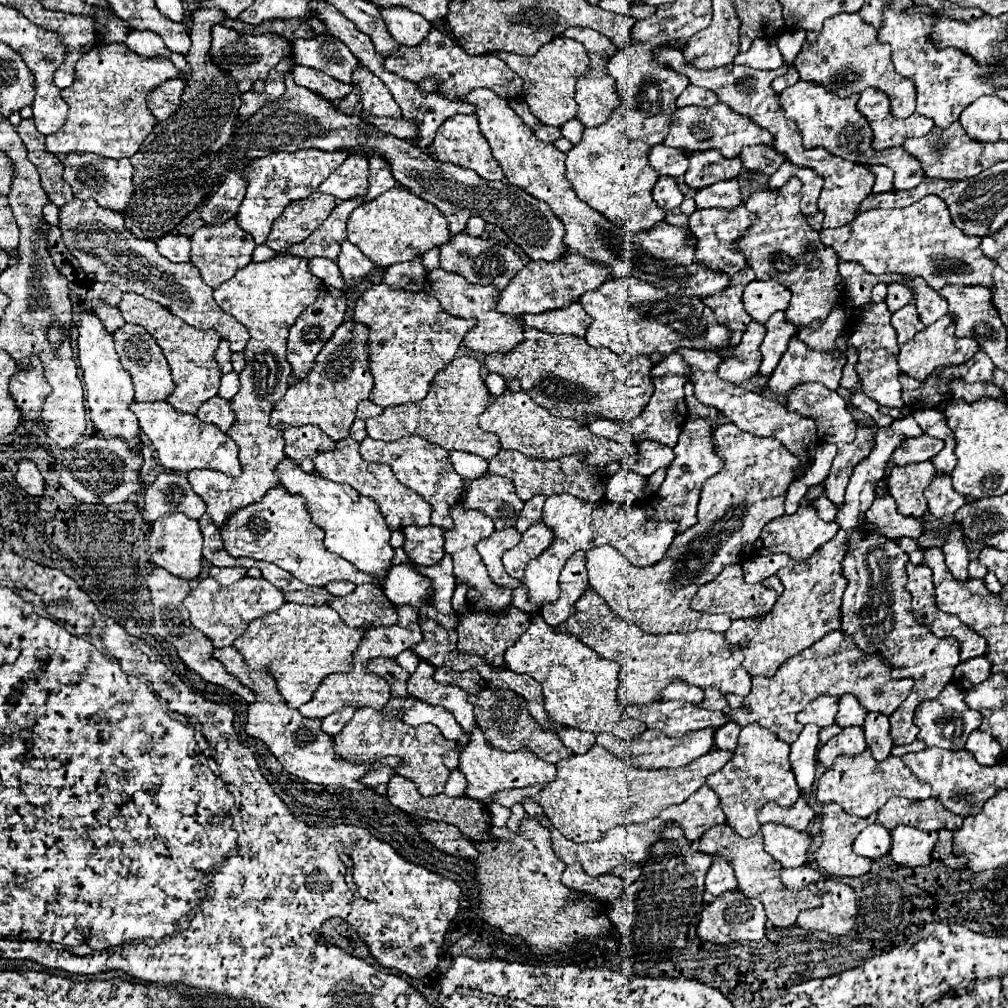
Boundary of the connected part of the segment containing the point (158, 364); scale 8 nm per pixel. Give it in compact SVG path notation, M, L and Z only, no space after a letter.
M126 323L124 327L120 327L120 331L114 331L114 345L116 345L116 353L120 355L122 367L132 375L136 401L162 401L174 393L176 383L172 381L168 361L162 349L154 343L154 337L144 327Z

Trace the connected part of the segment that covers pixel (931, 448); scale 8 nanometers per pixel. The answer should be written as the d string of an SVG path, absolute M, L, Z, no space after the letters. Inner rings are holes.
M922 435L920 439L906 439L892 453L892 461L894 461L894 465L908 465L908 463L916 463L916 461L928 461L936 453L940 453L942 447L944 447L942 439L936 439L936 437L930 437L930 435Z

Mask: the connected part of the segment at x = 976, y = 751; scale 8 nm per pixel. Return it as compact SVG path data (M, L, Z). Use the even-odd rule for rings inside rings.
M978 729L968 737L966 751L972 753L980 765L996 765L1000 761L1000 745L996 743L996 739Z

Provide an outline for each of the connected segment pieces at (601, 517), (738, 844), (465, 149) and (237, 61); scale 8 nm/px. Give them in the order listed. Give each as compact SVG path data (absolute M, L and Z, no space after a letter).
M552 495L544 503L542 513L544 525L552 531L552 543L550 547L540 553L536 559L532 559L526 565L524 573L524 585L528 587L530 603L544 609L544 605L552 605L560 597L558 577L566 563L566 559L576 551L588 551L598 545L612 545L622 551L622 555L636 567L650 567L658 563L668 547L672 545L672 539L676 535L676 523L674 521L652 521L646 519L646 513L638 505L620 505L612 503L608 499L602 499L600 503L584 503L576 499L574 495Z
M720 823L716 827L710 827L696 841L696 849L702 853L718 855L722 859L728 859L728 863L732 863L740 891L748 897L756 897L762 901L770 927L790 927L796 923L796 917L804 907L818 905L818 899L808 889L793 891L782 885L782 881L778 877L778 871L782 865L776 859L772 859L772 855L768 855L764 851L764 841L760 833L744 838L740 837L732 827L728 827L728 823Z
M454 115L450 119L446 119L440 129L436 131L436 137L434 141L430 143L430 155L436 157L438 161L450 161L450 163L456 163L460 167L468 167L472 171L476 171L478 175L482 175L484 179L502 179L504 177L504 171L502 167L496 163L496 159L492 157L490 153L490 147L488 147L488 141L484 139L484 135L480 133L478 129L478 121L476 117L468 117L468 115Z
M214 25L212 27L212 45L210 45L210 57L212 61L226 73L230 73L240 93L246 93L252 89L256 81L264 81L268 71L280 61L280 51L284 51L284 37L276 33L264 33L264 35L248 35L238 33L226 25Z

